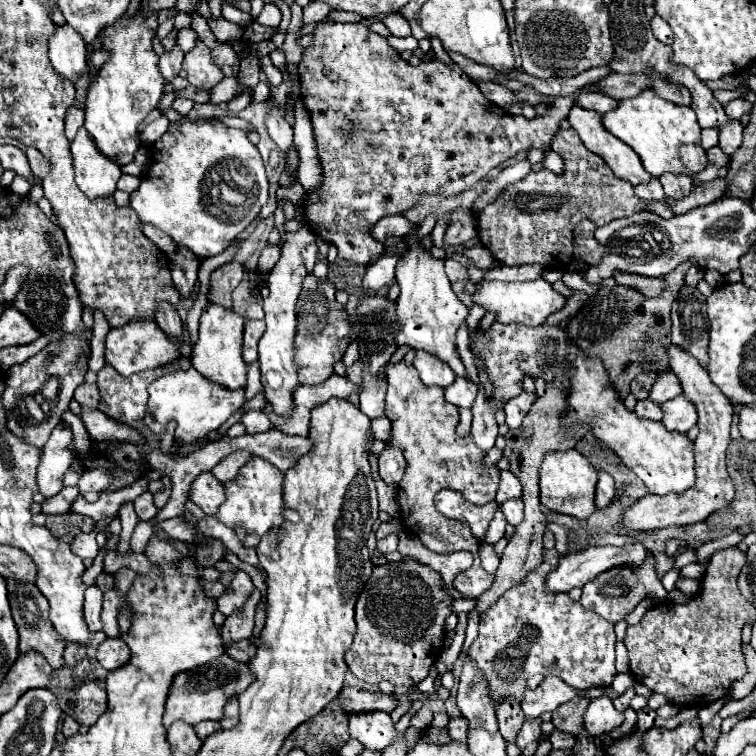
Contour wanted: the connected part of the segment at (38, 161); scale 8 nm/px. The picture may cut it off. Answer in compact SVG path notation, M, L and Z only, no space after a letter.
M26 148L26 156L28 156L28 162L30 162L30 168L34 172L34 176L38 178L44 178L48 174L48 162L44 160L44 156L36 150L36 148Z

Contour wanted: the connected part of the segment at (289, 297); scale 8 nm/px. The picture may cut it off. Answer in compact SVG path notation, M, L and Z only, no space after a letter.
M302 228L298 234L286 234L286 242L282 248L282 256L274 270L268 276L268 298L264 300L264 312L266 312L266 332L260 338L258 352L260 352L260 372L262 372L262 386L266 400L276 416L288 418L292 414L294 396L292 392L298 386L298 368L294 362L296 356L296 300L302 290L302 280L306 276L306 268L302 262L302 248L310 242L314 242L316 236L310 228Z

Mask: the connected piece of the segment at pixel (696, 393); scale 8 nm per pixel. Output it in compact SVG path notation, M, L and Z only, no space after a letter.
M676 344L668 346L668 360L670 360L670 370L676 372L684 396L692 400L692 404L698 410L698 428L700 434L694 440L694 452L696 452L696 486L688 492L682 494L648 494L640 500L636 500L630 508L622 510L620 514L620 526L624 530L660 530L668 526L686 526L694 522L706 520L712 512L724 508L732 498L734 498L734 486L732 480L726 472L726 448L730 444L730 424L734 416L734 406L732 402L712 384L708 372L698 364L698 360L690 354L684 352L682 348L676 348Z

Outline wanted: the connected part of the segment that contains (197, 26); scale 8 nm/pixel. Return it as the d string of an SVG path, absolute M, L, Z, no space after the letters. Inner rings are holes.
M197 12L192 13L191 27L197 33L200 40L202 40L210 50L214 49L218 45L219 41L212 33L208 22Z

